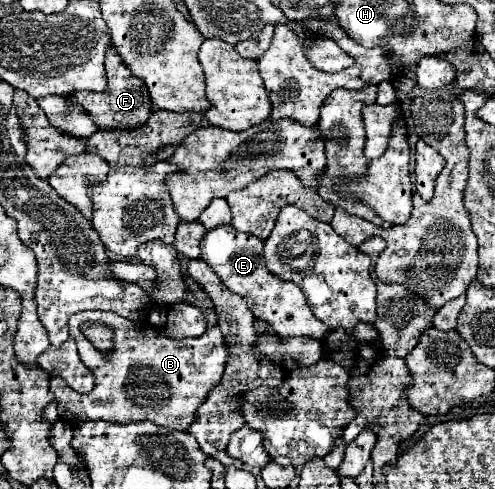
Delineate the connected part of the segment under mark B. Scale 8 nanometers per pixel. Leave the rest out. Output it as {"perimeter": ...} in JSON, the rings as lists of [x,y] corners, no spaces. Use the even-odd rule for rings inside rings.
{"perimeter":[[[84,311],[70,317],[70,333],[82,333],[80,323],[88,319],[106,321],[114,329],[116,347],[112,357],[102,361],[100,371],[98,365],[88,365],[94,357],[84,359],[86,367],[94,373],[94,389],[86,395],[76,395],[76,391],[72,391],[60,377],[50,379],[60,419],[68,423],[82,423],[90,419],[132,423],[148,419],[160,427],[186,431],[186,427],[196,421],[196,411],[208,397],[210,389],[220,383],[228,361],[220,327],[216,325],[194,339],[170,339],[148,323],[132,323],[110,311]]]}

